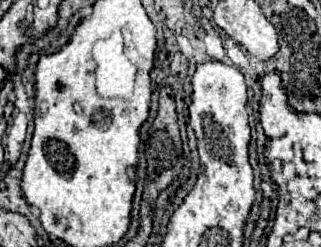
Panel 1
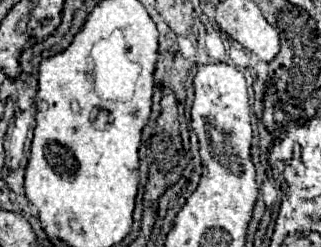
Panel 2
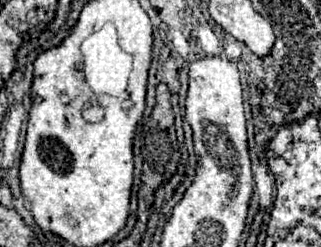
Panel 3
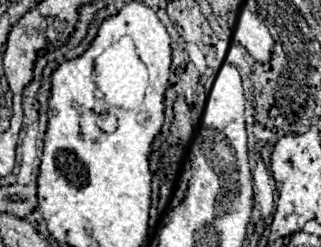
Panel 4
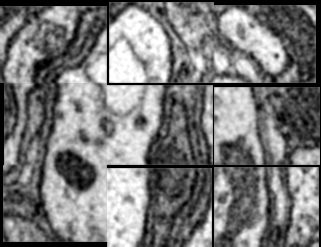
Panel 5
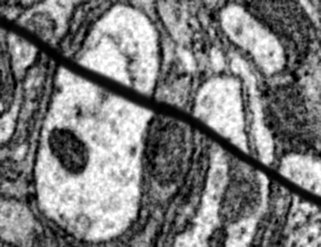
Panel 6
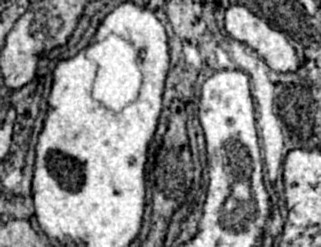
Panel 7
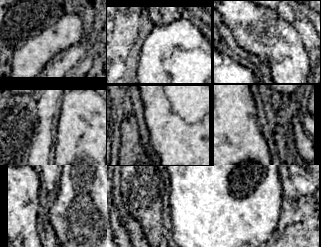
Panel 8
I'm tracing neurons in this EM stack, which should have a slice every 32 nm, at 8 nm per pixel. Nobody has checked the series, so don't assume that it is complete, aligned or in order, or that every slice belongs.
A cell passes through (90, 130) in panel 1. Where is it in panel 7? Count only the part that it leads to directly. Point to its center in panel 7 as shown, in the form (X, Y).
(105, 104)

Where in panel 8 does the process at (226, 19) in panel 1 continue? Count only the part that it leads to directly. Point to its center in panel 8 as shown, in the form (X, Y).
(28, 62)

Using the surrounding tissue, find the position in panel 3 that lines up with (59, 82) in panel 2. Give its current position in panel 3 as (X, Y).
(51, 75)

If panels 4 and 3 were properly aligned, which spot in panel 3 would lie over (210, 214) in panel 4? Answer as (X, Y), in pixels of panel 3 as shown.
(212, 211)

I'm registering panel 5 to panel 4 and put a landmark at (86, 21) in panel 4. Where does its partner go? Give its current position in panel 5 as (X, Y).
(81, 28)

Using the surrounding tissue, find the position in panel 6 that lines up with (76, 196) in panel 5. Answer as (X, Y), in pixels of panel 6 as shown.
(67, 177)

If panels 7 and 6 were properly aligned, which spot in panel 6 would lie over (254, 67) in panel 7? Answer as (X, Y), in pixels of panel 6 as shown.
(248, 73)

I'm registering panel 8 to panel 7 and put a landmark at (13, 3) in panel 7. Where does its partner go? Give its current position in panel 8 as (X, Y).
(295, 7)

